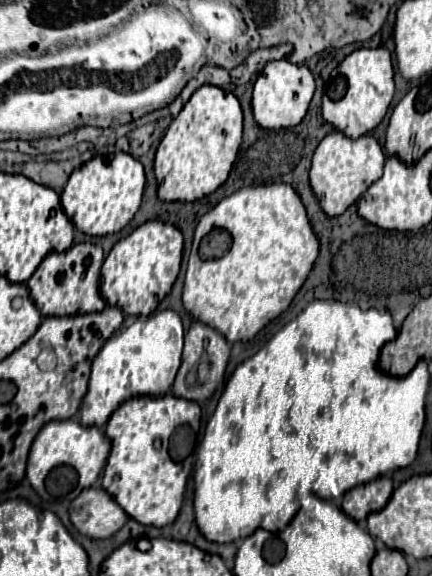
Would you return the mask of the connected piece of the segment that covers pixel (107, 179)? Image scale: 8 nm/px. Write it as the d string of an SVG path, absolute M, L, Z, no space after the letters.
M126 152L94 156L76 168L62 192L62 206L80 232L90 236L106 236L120 232L136 214L146 186L144 166Z

